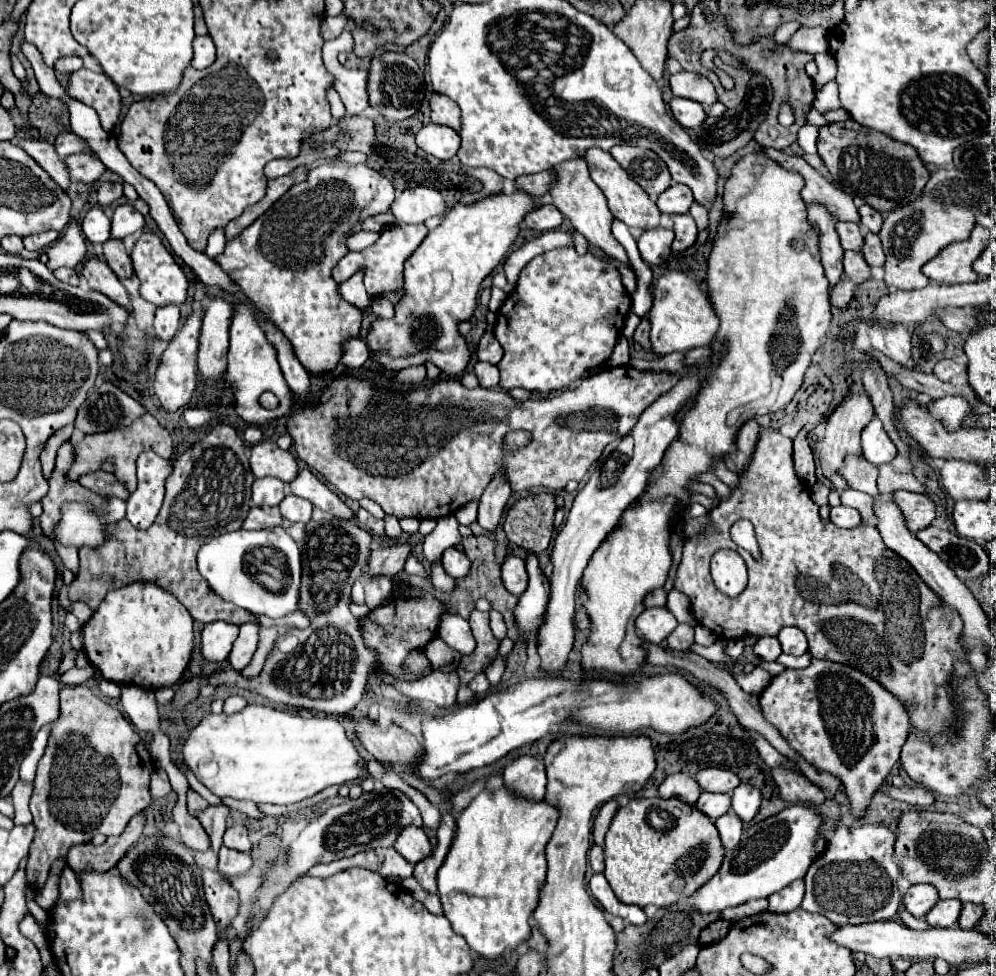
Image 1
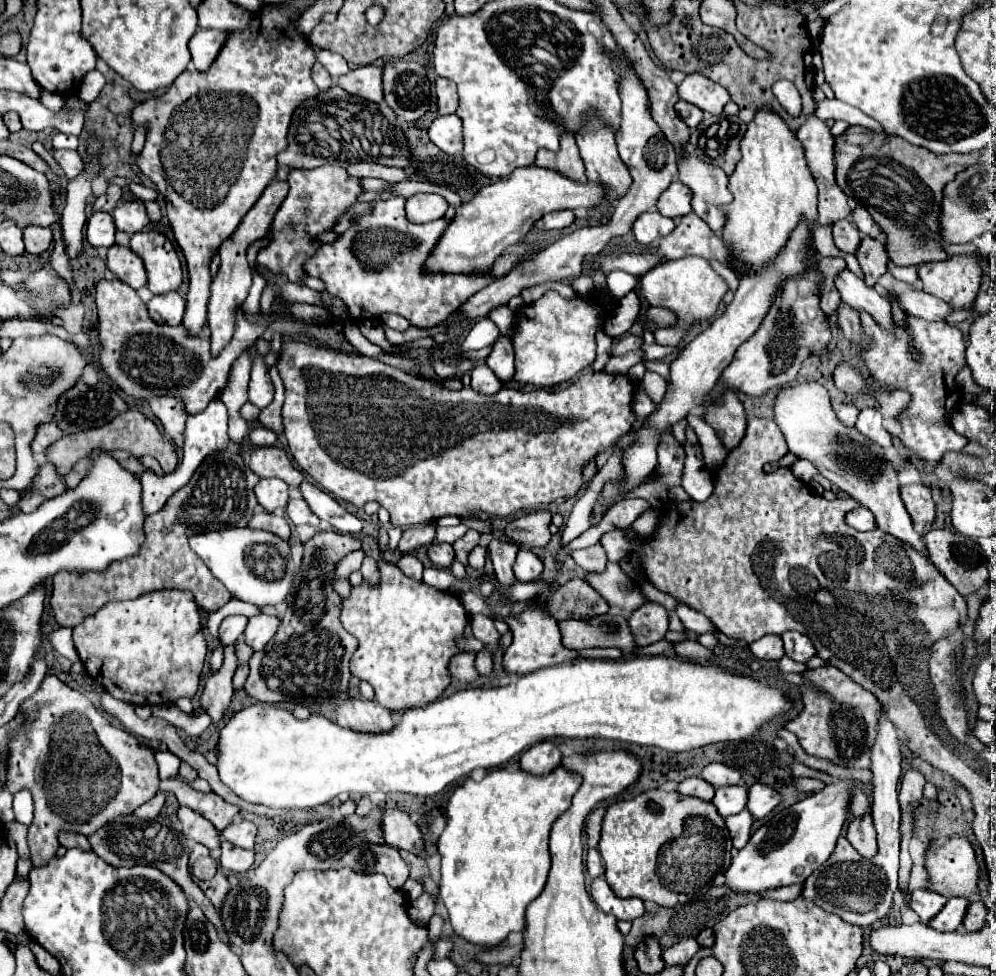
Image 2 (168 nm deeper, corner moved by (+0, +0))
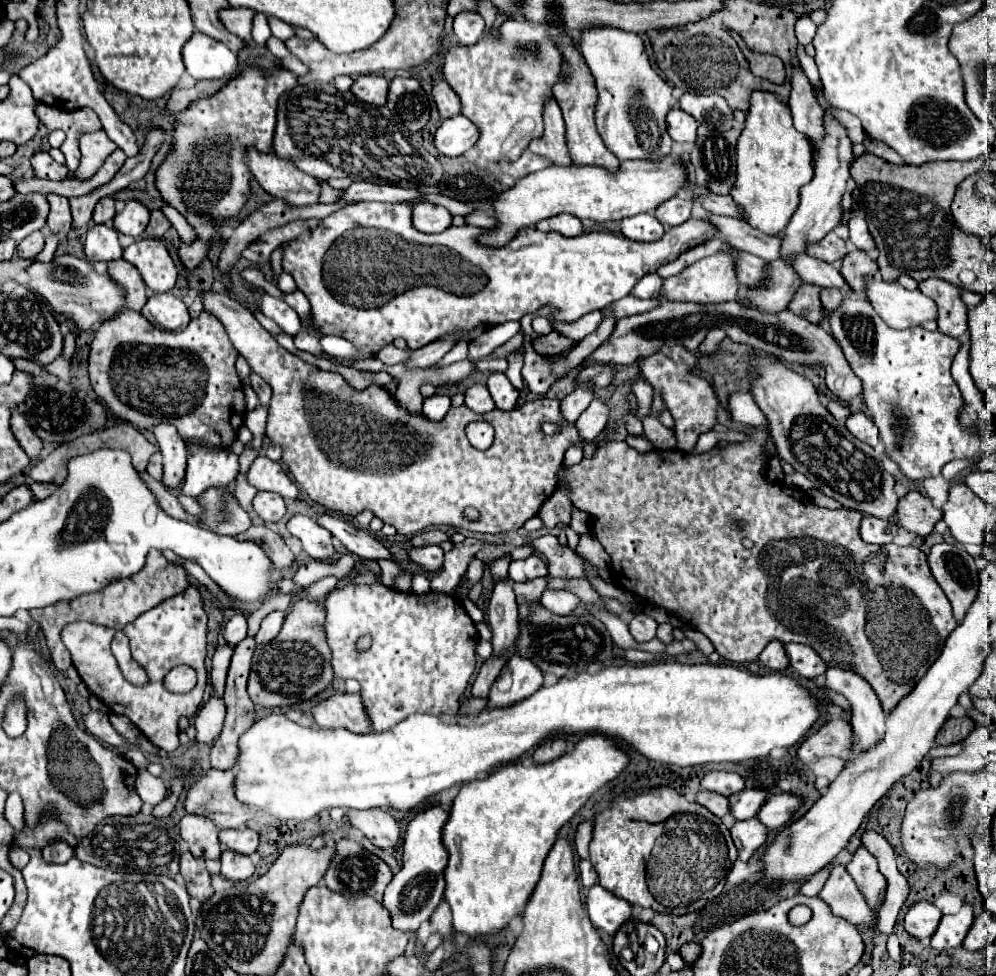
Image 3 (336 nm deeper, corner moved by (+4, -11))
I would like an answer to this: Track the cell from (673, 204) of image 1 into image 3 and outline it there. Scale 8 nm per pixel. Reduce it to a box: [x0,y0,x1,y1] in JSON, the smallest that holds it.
[655,196,693,226]

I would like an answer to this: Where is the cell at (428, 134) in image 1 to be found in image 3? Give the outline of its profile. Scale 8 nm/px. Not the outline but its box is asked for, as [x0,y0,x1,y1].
[435,116,477,156]

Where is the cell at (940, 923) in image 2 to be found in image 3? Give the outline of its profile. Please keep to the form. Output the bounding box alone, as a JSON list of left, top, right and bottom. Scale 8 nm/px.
[931,904,975,952]

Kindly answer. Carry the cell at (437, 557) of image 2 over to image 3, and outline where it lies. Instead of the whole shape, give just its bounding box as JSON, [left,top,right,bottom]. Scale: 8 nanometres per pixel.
[409,546,445,572]

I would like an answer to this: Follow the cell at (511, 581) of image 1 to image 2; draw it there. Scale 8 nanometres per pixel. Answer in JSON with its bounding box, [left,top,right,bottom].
[513,549,543,581]

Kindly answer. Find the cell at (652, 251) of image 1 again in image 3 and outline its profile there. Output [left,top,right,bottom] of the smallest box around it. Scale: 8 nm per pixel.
[621,214,663,242]

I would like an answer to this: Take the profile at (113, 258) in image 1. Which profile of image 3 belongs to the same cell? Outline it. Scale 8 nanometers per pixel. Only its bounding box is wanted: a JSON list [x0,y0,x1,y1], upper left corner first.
[107,258,147,310]

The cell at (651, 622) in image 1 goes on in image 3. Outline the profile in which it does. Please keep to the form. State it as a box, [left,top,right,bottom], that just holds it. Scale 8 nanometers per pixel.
[629,612,657,642]

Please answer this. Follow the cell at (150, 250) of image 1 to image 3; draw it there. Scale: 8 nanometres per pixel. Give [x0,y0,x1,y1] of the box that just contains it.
[123,238,177,294]

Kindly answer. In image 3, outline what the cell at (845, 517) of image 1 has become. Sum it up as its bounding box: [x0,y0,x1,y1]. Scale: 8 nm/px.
[859,516,897,544]

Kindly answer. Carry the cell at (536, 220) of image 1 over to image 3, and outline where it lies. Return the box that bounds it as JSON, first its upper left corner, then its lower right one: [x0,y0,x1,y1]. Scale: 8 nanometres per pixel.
[535,216,583,236]

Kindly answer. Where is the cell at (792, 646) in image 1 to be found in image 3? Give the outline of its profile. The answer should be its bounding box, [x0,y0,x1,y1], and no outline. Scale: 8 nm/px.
[785,644,829,678]

